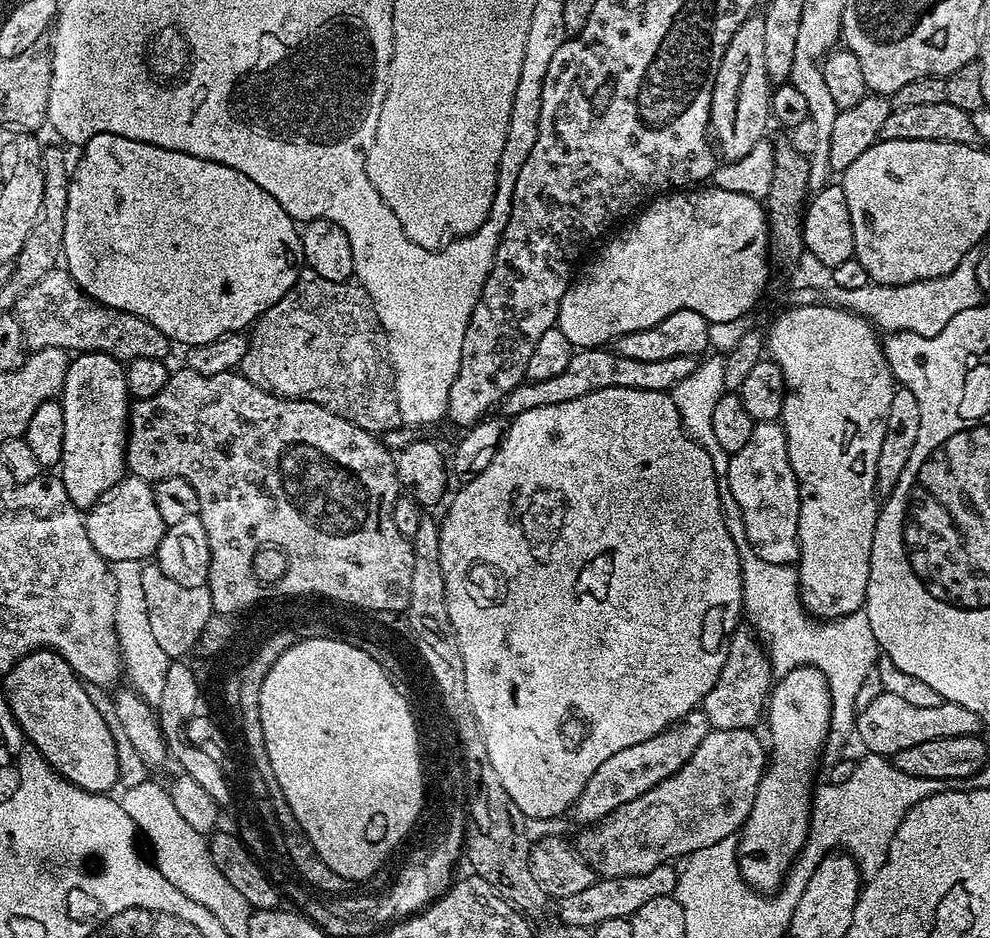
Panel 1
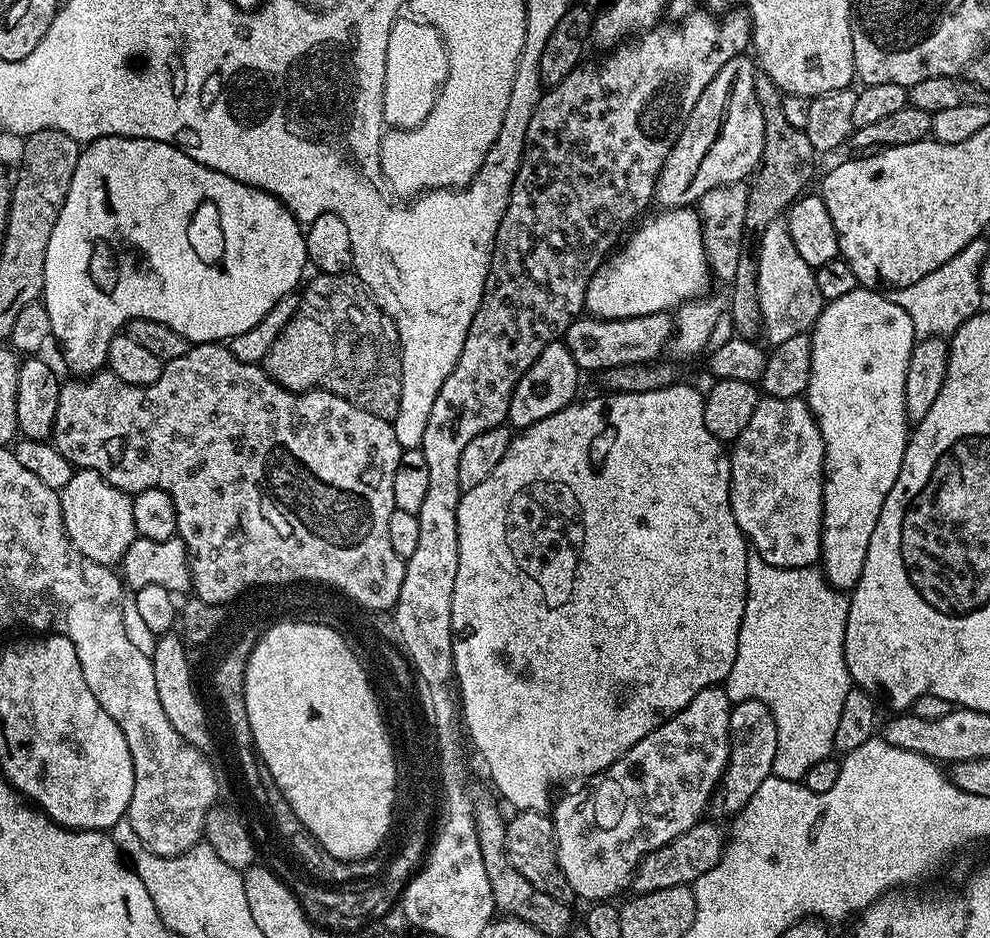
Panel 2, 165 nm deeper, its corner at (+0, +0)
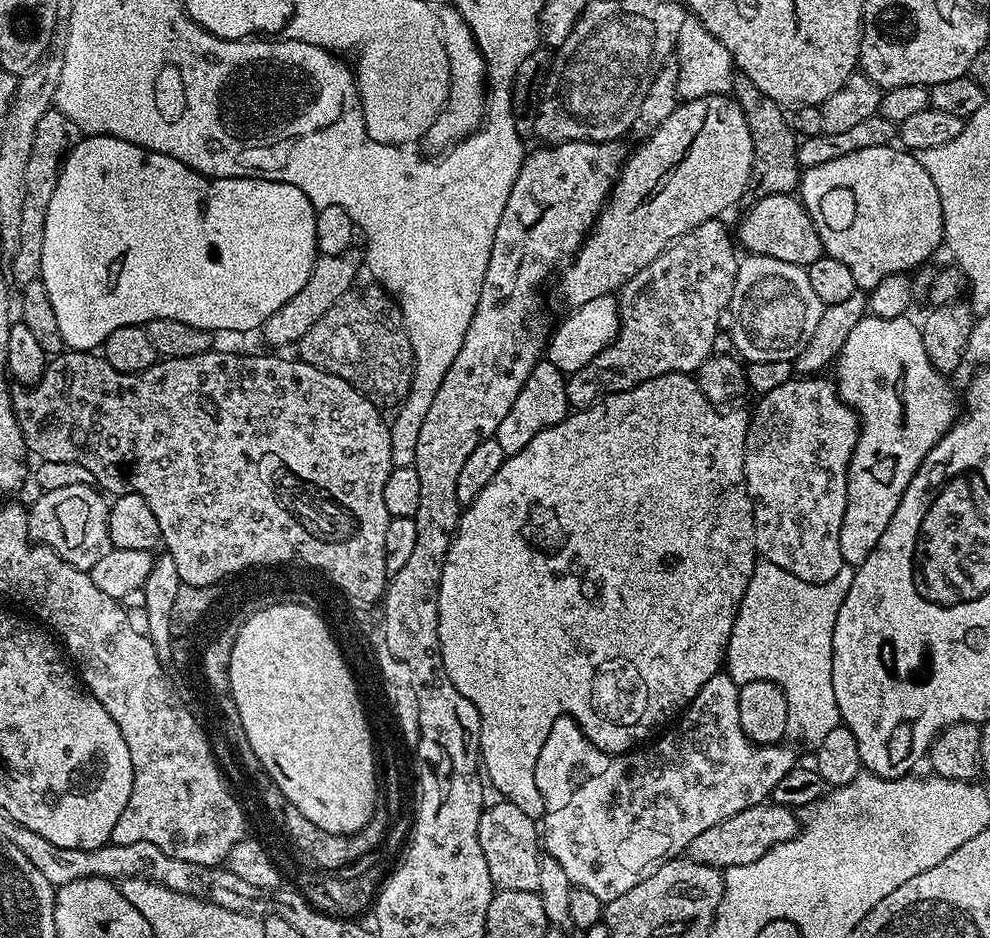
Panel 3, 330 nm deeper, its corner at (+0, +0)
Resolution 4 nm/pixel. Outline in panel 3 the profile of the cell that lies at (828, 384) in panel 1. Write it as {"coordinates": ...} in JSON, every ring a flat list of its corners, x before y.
{"coordinates":[[871,314,864,315,858,322,858,326,854,326,854,330,850,330,850,338,846,338,839,356,834,361,834,369,836,368,836,376,834,375,836,390,840,394,840,399,848,405,851,411,860,417,861,423,860,437,856,439,856,449,848,467,848,501,846,502,846,514,842,518,842,530,840,531,842,558,845,565,848,566,859,566,862,562,866,562,866,558,870,558,870,550,874,550,874,546,878,546,878,538,882,538,886,526,890,526,890,518,894,518,894,510,898,510,898,502,902,502,902,494,906,490,906,486,910,486,910,478,914,478,914,474,918,470,918,466,922,466,926,454,930,454,930,450,944,437,949,428,958,419,958,392,956,396,955,390,948,385,949,377,941,374,930,362,930,358,926,354,926,346,922,346,920,324,917,321,914,322,908,319,907,315,894,318,882,318]]}

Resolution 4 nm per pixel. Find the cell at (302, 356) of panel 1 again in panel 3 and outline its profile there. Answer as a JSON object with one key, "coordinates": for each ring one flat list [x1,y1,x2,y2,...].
{"coordinates":[[368,282,365,288,353,286,310,330,306,330,304,337,298,342,299,359,307,364,350,382,354,390,358,390,369,402,381,410,392,410,403,404,412,385,412,347,408,331,404,329,404,317,400,315,400,305,393,297,389,296,383,288,375,283]]}

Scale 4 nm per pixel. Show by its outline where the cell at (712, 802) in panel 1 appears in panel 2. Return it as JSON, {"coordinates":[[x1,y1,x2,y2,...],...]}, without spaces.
{"coordinates":[[744,700,741,704,733,707,730,714,730,726,728,727,728,765,724,768,724,775,720,777,720,783,715,792,712,793,710,801,711,811,720,816,735,817,754,798,754,790,766,782,766,778,772,775,774,766,774,754,778,750,778,726,774,726,774,714,770,714,770,706,766,702,757,700]]}

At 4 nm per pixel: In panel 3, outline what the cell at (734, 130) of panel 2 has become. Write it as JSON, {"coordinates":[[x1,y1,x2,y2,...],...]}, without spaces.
{"coordinates":[[731,95,703,96,680,102,639,147,633,156,631,153,627,157,608,203,580,245,579,252,563,269,565,272,559,273,560,296,569,309,590,302,590,298,615,293,615,288,622,287,627,280,634,279,640,271,641,275,651,266,672,241,702,222,723,217,723,212,747,193,754,162,754,142,746,114,742,114,740,103]]}

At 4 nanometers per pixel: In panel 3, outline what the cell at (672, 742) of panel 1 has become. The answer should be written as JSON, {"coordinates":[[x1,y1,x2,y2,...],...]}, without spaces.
{"coordinates":[[727,671,717,672,702,690,698,690,691,704,663,733,665,736,661,740,653,739,647,746,609,759,612,761,601,772,594,773,585,784,584,781,577,783,573,797,565,807,543,817,543,851,562,866,573,888,590,890,590,894,605,902,619,898,626,890,638,886,642,878,650,878,650,874,667,860,683,857,688,844,694,842,702,830,710,830,710,826,718,826,718,822,750,806,765,803,778,781,791,768,797,767,795,754,785,746,757,746,749,740,738,720,739,693,739,687,728,677]]}

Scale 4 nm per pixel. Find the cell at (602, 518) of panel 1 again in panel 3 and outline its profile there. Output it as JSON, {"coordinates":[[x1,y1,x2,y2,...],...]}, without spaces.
{"coordinates":[[671,372,647,380,579,410,581,412,573,411,562,422,542,430,542,434,534,434,530,446,507,457,498,474,494,474,472,503,463,509,440,579,440,653,446,674,450,674,450,682,454,682,462,695,470,698,480,715,483,775,491,787,493,784,504,795,501,797,507,803,518,806,522,814,533,818,543,817,546,812,538,787,534,784,534,766,554,720,560,715,572,716,580,724,591,747,612,752,608,754,623,754,635,749,653,735,651,732,655,728,663,729,669,722,675,721,691,704,698,690,702,690,702,686,706,686,706,682,721,671,736,611,758,562,752,498,744,480,744,439,750,419,747,411,715,408,702,394,695,379,683,372]]}

